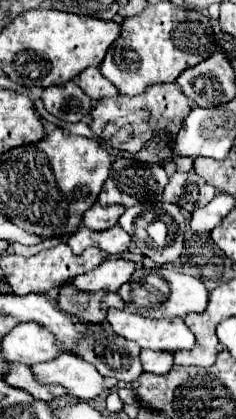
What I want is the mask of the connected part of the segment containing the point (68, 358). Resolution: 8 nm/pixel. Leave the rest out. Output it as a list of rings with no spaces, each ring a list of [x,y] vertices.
[[[60,354],[50,362],[34,364],[32,370],[42,384],[62,384],[70,396],[84,402],[118,386],[116,378],[104,378],[92,364],[74,354]]]

